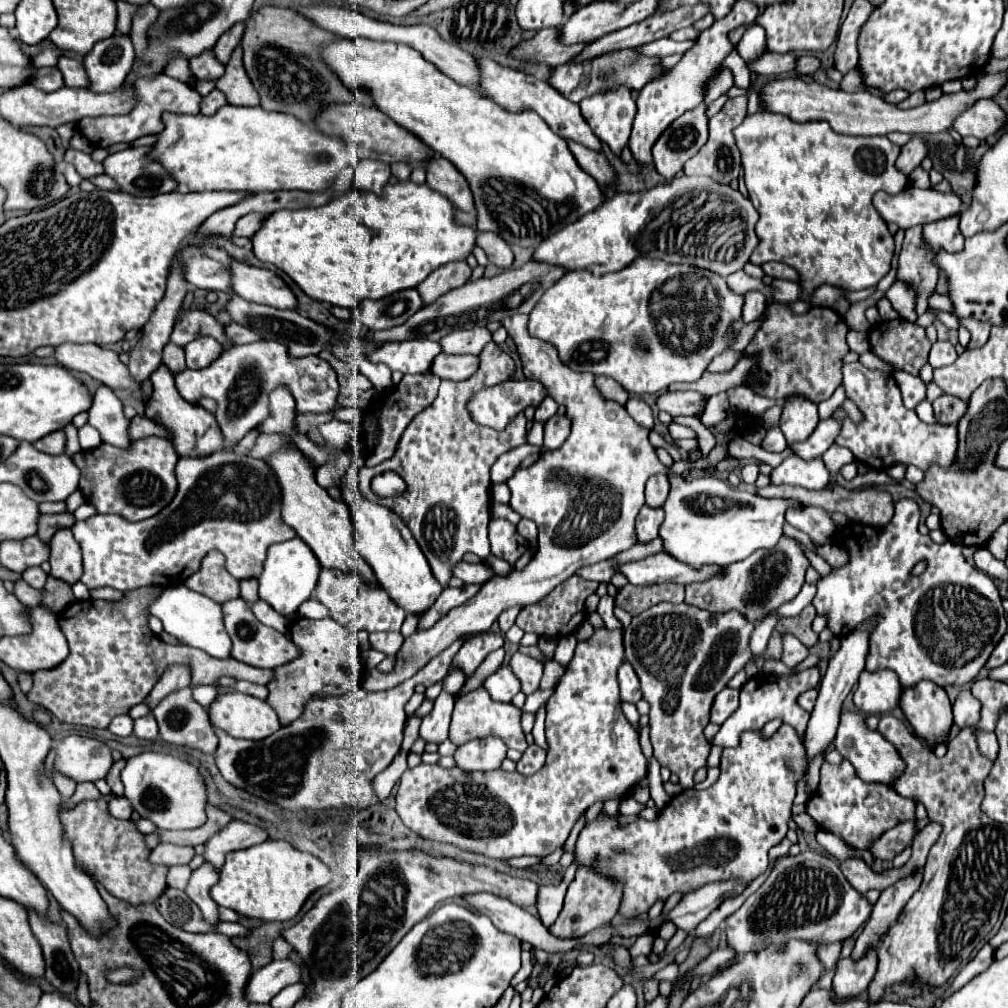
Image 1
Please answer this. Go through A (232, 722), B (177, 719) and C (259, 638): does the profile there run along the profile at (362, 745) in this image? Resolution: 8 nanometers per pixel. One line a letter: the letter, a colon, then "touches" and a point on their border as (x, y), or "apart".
A: touches (246, 738)
B: touches (217, 738)
C: apart

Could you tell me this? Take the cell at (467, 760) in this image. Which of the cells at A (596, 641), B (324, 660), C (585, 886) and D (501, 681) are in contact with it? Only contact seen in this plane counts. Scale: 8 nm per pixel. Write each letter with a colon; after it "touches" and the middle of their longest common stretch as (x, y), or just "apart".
A: touches (476, 770)
B: apart
C: apart
D: apart

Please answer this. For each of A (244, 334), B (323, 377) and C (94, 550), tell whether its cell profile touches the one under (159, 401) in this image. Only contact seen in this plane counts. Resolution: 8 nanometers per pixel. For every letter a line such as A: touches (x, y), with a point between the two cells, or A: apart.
A: apart
B: touches (179, 392)
C: touches (201, 456)

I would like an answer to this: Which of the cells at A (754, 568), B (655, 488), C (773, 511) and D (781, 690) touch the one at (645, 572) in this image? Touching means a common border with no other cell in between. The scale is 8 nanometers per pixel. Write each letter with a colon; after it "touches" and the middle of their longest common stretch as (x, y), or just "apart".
A: touches (708, 578)
B: apart
C: touches (691, 563)
D: apart

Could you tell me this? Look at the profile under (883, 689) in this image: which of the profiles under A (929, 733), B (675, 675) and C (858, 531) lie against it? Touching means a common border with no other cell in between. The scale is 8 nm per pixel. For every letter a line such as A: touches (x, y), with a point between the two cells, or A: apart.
A: touches (901, 696)
B: apart
C: touches (887, 669)

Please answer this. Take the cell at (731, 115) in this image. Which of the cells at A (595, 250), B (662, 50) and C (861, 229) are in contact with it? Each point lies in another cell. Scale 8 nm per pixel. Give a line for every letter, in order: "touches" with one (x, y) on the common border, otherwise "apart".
A: touches (707, 177)
B: apart
C: touches (735, 141)

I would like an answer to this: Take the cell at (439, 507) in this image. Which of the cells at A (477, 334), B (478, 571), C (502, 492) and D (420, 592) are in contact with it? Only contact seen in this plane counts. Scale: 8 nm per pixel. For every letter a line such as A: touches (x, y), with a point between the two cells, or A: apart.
A: touches (484, 346)
B: touches (452, 566)
C: touches (489, 493)
D: touches (405, 526)

